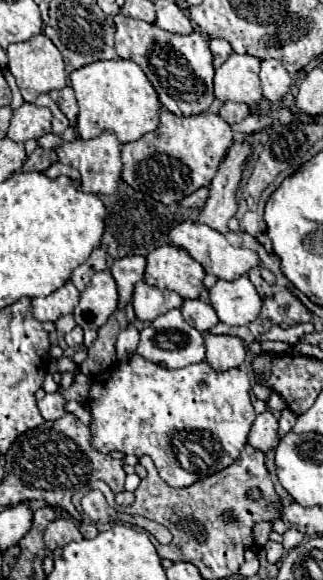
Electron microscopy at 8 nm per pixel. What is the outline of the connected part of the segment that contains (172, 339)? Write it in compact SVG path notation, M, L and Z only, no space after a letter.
M171 310L163 316L155 318L147 328L143 328L137 352L143 358L149 358L151 362L165 366L165 368L183 368L183 366L205 360L205 346L203 346L201 334L183 320L179 310Z

